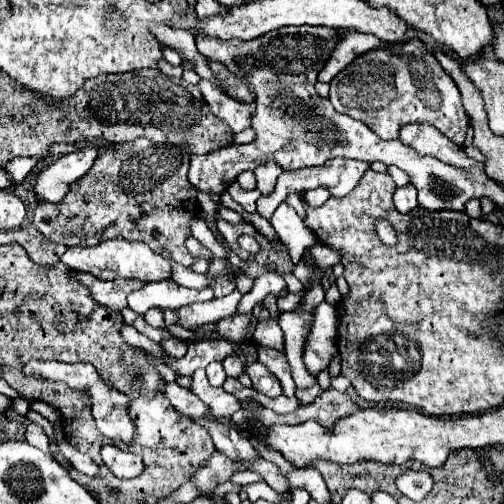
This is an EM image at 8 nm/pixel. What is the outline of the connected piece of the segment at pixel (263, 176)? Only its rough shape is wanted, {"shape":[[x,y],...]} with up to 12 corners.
{"shape":[[265,162],[255,170],[259,190],[269,194],[283,168]]}

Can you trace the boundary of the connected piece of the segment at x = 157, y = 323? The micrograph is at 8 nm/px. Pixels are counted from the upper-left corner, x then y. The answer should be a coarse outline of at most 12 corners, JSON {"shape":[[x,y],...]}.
{"shape":[[151,308],[144,315],[150,326],[165,328],[162,310]]}

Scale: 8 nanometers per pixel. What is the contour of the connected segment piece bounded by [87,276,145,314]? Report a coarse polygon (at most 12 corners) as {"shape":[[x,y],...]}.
{"shape":[[122,278],[87,282],[97,304],[111,314],[127,306],[127,296],[145,285]]}

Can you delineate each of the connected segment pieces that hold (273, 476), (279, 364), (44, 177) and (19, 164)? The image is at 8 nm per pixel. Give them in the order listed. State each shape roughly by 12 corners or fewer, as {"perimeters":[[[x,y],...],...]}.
{"perimeters":[[[255,460],[247,468],[259,472],[275,492],[289,492],[289,480],[277,464]],[[257,348],[259,362],[279,380],[283,396],[295,396],[285,356],[269,348]],[[87,142],[77,152],[47,166],[35,194],[47,202],[65,196],[67,186],[97,160],[99,146]],[[15,156],[1,168],[13,184],[23,182],[39,162],[39,158]]]}

